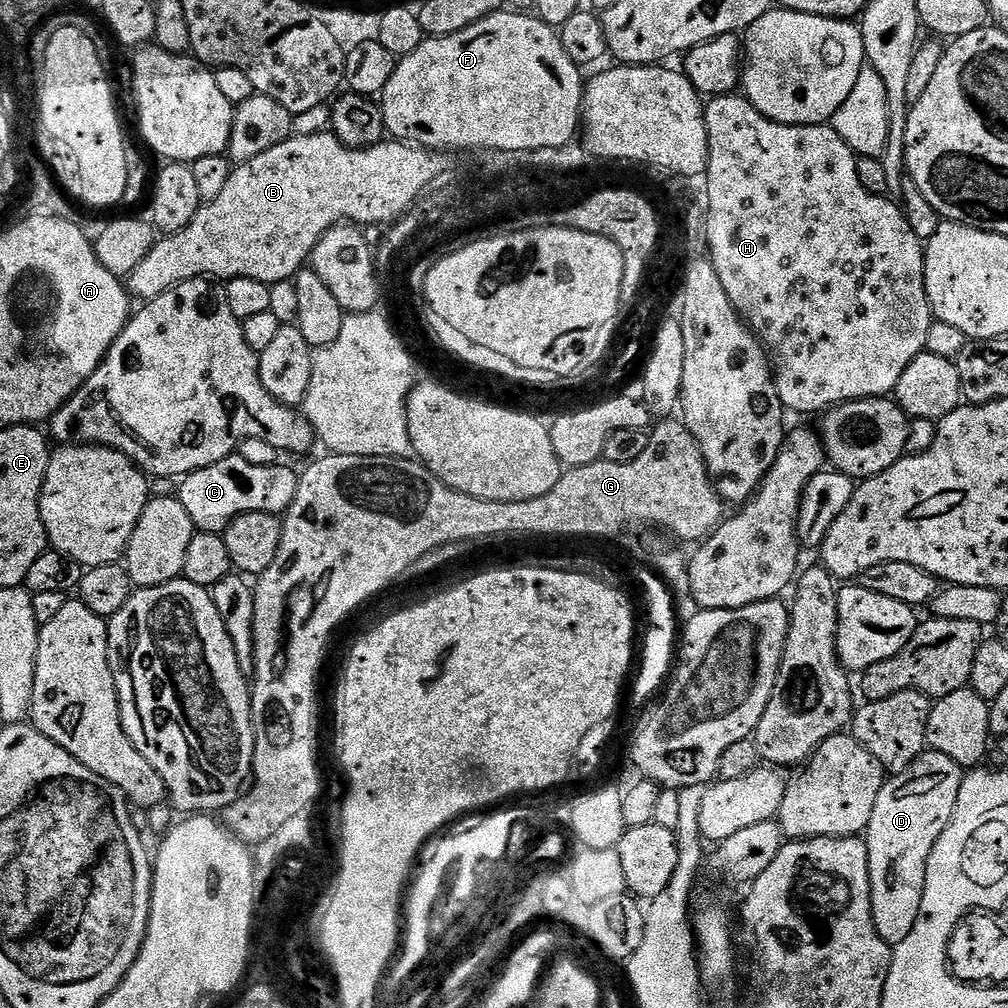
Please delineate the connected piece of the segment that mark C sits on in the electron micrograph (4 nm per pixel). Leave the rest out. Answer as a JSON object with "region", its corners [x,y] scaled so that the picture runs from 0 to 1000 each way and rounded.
{"region":[[[236,450],[225,452],[212,462],[188,469],[178,477],[177,495],[185,502],[188,518],[192,518],[195,528],[221,529],[223,524],[240,510],[263,508],[278,512],[286,507],[292,498],[298,477],[295,465],[285,464],[285,459],[268,462],[251,462]]]}

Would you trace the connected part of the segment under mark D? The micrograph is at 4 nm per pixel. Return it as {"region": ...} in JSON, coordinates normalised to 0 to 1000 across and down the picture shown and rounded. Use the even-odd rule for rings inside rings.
{"region":[[[919,744],[902,762],[878,773],[871,788],[871,796],[867,796],[867,808],[859,822],[863,851],[863,887],[867,919],[880,937],[893,937],[895,931],[899,931],[903,928],[903,923],[907,923],[907,915],[911,915],[911,903],[915,903],[915,887],[919,883],[919,859],[923,843],[927,843],[927,835],[931,835],[935,823],[938,823],[938,819],[942,819],[942,812],[946,812],[946,800],[950,800],[950,784],[957,769],[957,763],[938,752],[938,748]]]}

